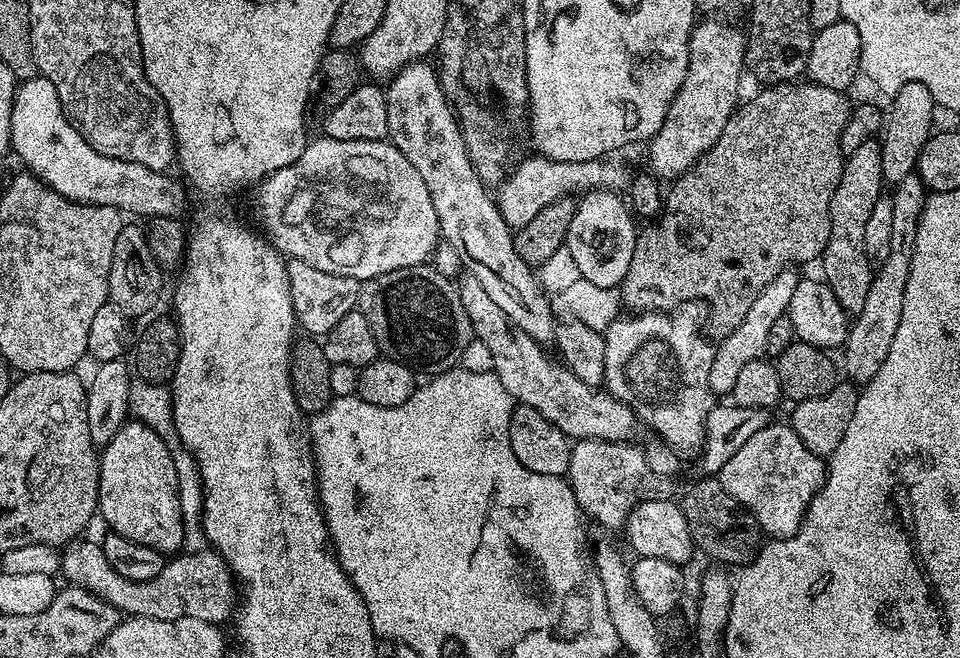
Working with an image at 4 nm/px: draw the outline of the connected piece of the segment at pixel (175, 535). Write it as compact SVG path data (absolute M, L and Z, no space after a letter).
M135 418L129 419L118 430L118 434L103 445L100 457L100 498L98 512L106 518L109 529L122 538L142 542L150 550L165 554L176 554L184 547L184 510L180 506L180 483L176 477L174 452L168 449L165 437L149 424Z

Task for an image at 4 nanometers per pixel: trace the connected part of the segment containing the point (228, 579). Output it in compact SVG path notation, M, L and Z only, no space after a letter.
M75 538L65 545L61 553L61 573L69 579L69 583L94 593L114 605L123 615L154 618L156 621L177 621L178 618L190 617L220 626L233 617L236 608L234 577L219 552L212 548L205 549L175 555L165 563L157 577L132 582L110 565L103 545L92 543L87 538Z

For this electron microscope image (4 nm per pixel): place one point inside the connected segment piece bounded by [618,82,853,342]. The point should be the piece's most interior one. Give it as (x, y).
(758, 200)

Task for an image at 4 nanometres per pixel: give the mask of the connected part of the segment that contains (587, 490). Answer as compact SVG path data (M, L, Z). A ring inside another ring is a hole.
M578 440L572 444L572 457L566 479L572 485L581 513L604 528L623 529L628 516L644 500L667 500L667 479L652 468L645 449L619 440Z

